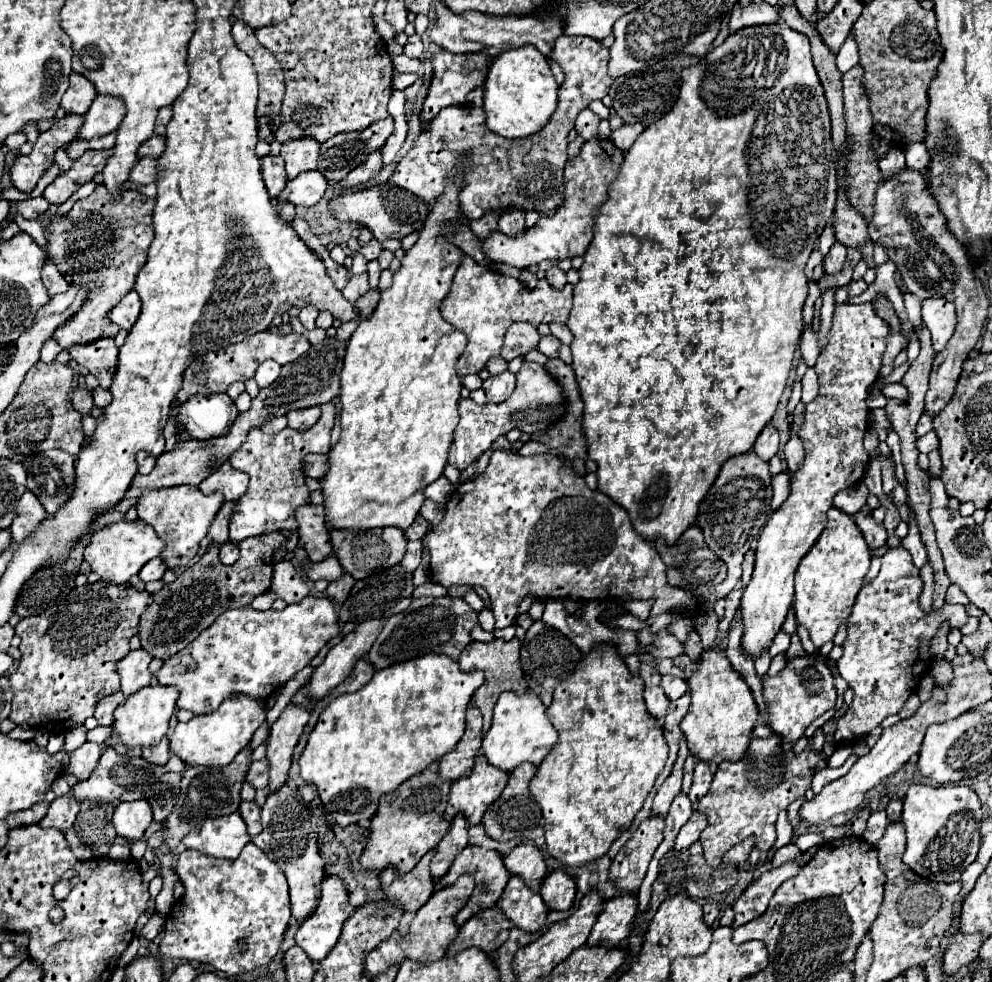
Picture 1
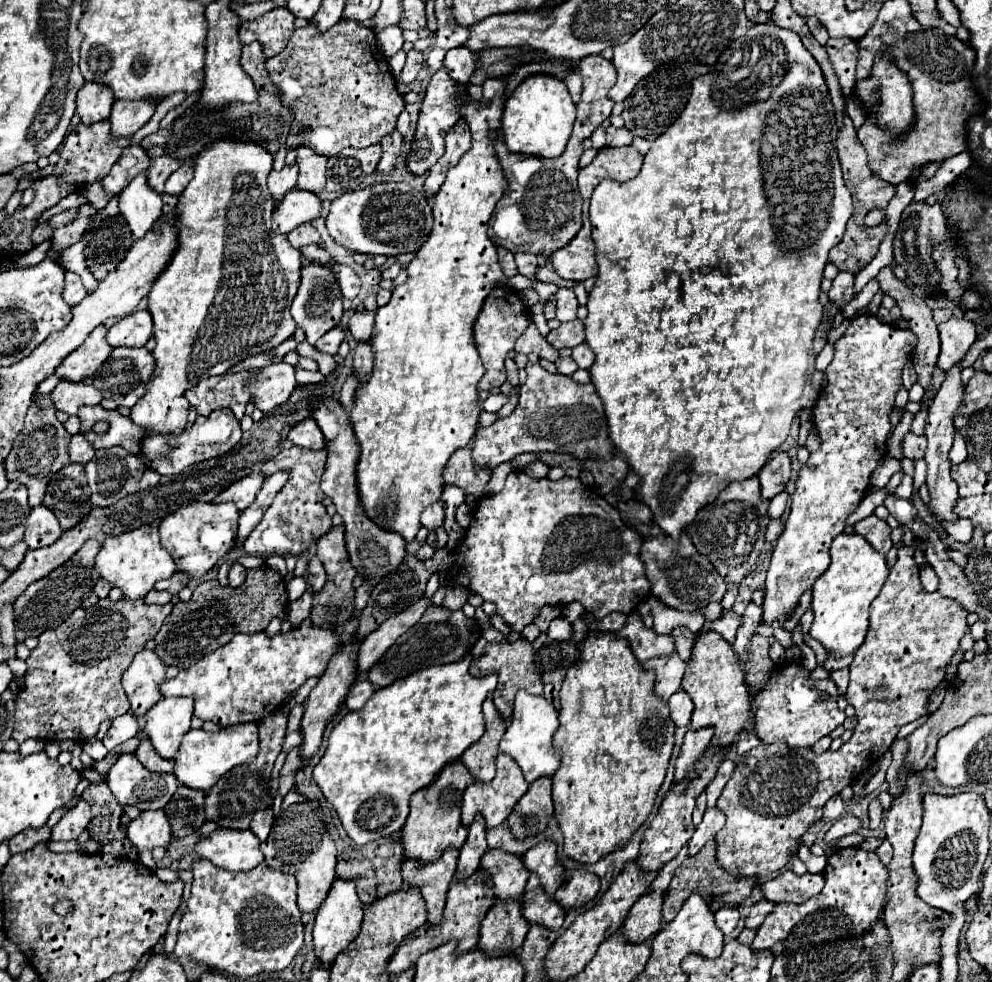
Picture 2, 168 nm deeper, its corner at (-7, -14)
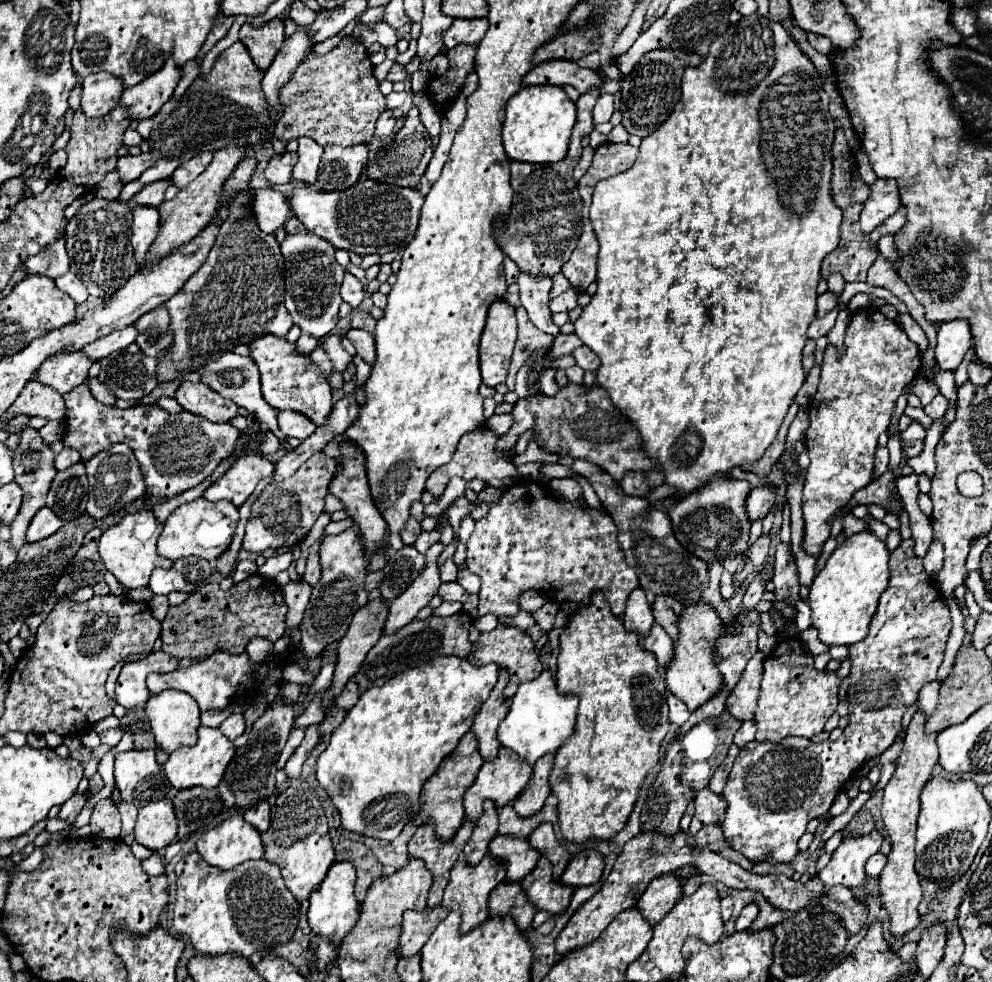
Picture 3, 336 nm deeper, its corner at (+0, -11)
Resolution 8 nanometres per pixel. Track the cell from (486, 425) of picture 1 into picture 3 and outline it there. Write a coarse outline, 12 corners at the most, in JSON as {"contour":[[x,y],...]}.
{"contour":[[598,385],[516,401],[496,451],[532,429],[540,449],[616,481],[656,469]]}

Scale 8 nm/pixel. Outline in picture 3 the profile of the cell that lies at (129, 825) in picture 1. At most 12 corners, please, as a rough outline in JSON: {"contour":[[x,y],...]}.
{"contour":[[172,801],[140,809],[136,843],[160,851],[176,839]]}

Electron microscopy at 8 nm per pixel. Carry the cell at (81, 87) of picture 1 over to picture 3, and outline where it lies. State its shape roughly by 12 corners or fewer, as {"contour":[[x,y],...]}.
{"contour":[[110,73],[84,77],[80,107],[104,117],[118,107],[122,81]]}

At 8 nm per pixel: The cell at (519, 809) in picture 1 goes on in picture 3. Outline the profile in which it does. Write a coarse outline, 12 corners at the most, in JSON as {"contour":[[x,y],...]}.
{"contour":[[554,755],[534,763],[532,779],[514,799],[518,817],[536,815],[550,795]]}

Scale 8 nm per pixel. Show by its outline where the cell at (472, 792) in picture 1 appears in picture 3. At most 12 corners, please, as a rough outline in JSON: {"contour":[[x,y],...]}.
{"contour":[[514,751],[480,767],[464,793],[466,819],[482,815],[484,799],[502,809],[518,797],[532,767]]}

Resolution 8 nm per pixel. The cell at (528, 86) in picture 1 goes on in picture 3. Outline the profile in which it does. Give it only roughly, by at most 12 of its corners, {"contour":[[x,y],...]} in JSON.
{"contour":[[522,87],[506,103],[508,159],[560,161],[576,107],[562,87]]}

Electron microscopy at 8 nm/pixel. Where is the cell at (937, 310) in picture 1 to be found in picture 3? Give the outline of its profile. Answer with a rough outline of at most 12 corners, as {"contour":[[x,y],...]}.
{"contour":[[966,319],[938,325],[936,361],[954,371],[972,345]]}

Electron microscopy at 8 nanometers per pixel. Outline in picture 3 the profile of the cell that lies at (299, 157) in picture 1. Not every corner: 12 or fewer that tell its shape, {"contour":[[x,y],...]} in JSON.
{"contour":[[298,139],[292,179],[312,185],[322,151],[314,139]]}

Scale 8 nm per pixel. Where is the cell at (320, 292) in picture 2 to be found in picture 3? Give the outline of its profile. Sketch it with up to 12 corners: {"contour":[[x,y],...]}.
{"contour":[[288,235],[286,309],[302,333],[336,327],[344,273],[334,247]]}

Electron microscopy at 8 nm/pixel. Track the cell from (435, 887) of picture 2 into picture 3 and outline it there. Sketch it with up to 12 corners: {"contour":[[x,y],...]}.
{"contour":[[464,823],[448,843],[430,825],[418,827],[408,855],[422,859],[434,875],[428,907],[438,907],[450,867],[470,839]]}

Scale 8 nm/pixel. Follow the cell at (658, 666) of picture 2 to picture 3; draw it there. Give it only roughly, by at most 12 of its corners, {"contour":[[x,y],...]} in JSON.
{"contour":[[654,623],[642,641],[662,671],[674,655],[674,641]]}

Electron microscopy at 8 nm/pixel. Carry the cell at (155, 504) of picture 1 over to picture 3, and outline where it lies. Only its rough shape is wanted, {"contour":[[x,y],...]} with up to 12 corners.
{"contour":[[204,497],[164,523],[158,555],[218,559],[238,509]]}

